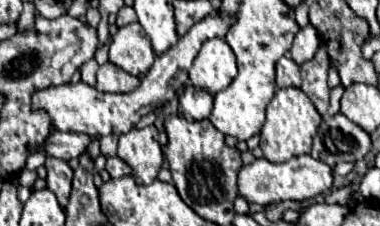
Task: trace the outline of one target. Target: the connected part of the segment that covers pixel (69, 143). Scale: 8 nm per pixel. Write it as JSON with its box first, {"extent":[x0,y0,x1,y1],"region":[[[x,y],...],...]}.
{"extent":[45,132,91,160],"region":[[[53,132],[45,140],[45,152],[47,152],[47,156],[61,158],[61,160],[79,158],[87,150],[89,142],[91,142],[91,138],[87,134],[57,134],[57,132]]]}

